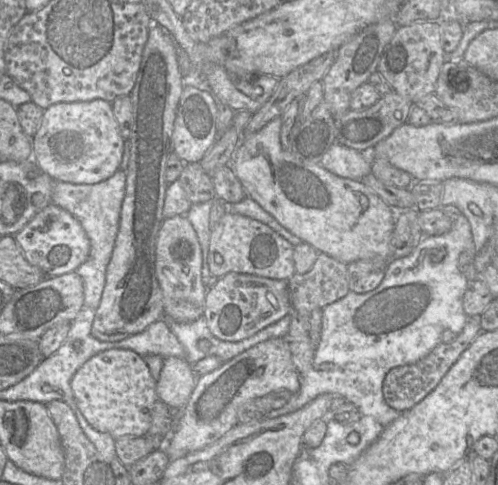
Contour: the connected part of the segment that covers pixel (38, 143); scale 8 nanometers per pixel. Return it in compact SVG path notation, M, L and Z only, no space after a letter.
M102 99L49 106L31 140L33 163L54 180L72 184L95 184L110 178L120 167L124 149L112 104Z

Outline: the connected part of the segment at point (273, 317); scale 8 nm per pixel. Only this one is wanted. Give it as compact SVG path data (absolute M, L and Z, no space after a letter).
M229 272L218 279L211 288L207 288L205 309L203 316L206 319L210 332L218 339L228 342L238 342L249 338L269 325L289 315L291 302L287 281L260 277L252 274Z

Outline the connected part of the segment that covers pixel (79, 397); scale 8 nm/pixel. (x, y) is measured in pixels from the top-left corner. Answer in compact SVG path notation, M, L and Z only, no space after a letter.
M115 348L94 355L77 370L70 386L77 407L95 430L107 433L115 440L124 437L143 437L149 431L152 410L159 399L156 393L156 380L152 377L144 358L133 350Z

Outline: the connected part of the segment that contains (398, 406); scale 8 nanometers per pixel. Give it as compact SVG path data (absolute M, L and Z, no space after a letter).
M479 316L469 317L463 330L453 342L448 344L441 342L426 357L414 364L392 368L383 381L383 395L386 403L399 412L414 407L437 387L452 365L481 332Z

